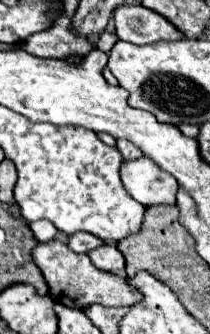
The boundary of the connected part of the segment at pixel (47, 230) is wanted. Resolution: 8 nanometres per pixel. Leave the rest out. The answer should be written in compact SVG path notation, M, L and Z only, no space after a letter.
M36 220L30 224L30 230L38 238L38 242L50 242L56 236L56 226L50 220Z

